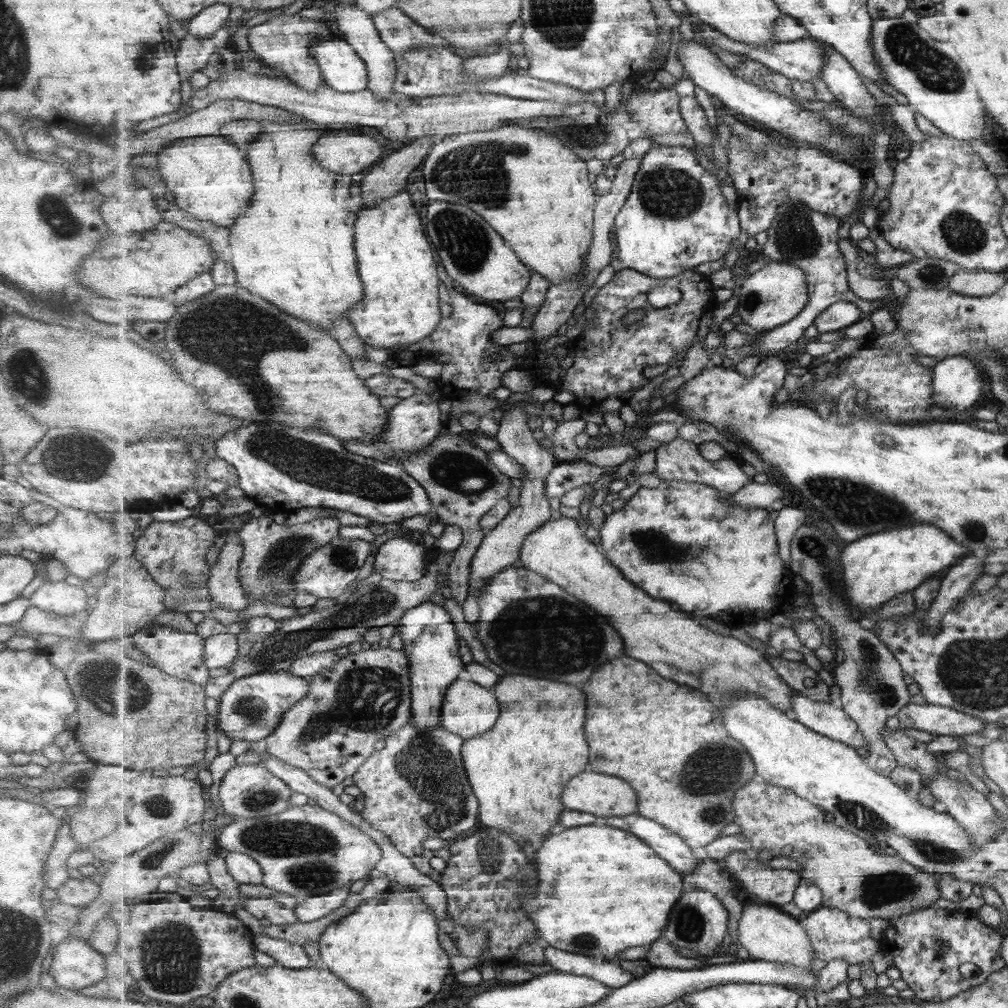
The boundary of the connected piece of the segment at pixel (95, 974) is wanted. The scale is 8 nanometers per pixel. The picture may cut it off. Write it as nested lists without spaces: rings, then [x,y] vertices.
[[[68,935],[55,946],[48,974],[55,981],[56,987],[78,991],[104,978],[104,958],[103,955],[95,953],[85,940],[78,940]]]

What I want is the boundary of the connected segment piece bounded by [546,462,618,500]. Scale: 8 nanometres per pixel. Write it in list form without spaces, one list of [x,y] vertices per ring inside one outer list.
[[[595,462],[591,463],[560,463],[549,474],[547,478],[548,498],[561,499],[567,492],[575,488],[582,488],[585,484],[591,484],[598,480],[603,473],[614,472],[618,467],[602,468],[597,467]]]

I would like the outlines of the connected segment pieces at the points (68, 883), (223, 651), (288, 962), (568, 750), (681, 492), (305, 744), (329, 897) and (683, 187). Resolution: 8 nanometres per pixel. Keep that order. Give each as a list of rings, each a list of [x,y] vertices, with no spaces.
[[[67,877],[63,884],[55,889],[56,900],[60,903],[80,908],[87,906],[98,894],[98,883],[95,878],[75,879]]]
[[[229,632],[209,637],[203,656],[207,667],[220,670],[230,667],[239,656],[239,645],[239,637]]]
[[[255,935],[254,942],[257,950],[268,954],[280,966],[291,969],[311,969],[314,966],[310,954],[301,944],[270,938],[267,935]]]
[[[511,673],[501,678],[494,691],[501,706],[495,728],[491,727],[487,734],[467,739],[462,746],[464,766],[479,799],[479,822],[484,828],[505,831],[513,838],[519,836],[519,840],[531,840],[533,834],[547,836],[559,822],[559,814],[565,810],[561,802],[565,784],[573,776],[585,772],[585,766],[589,764],[589,742],[585,738],[587,696],[573,684]]]
[[[671,480],[670,482],[660,482],[657,488],[640,488],[630,499],[625,502],[625,506],[612,512],[606,516],[603,527],[600,529],[601,546],[605,554],[609,556],[611,562],[615,566],[619,566],[623,574],[627,574],[627,578],[631,578],[631,582],[635,582],[637,586],[643,586],[643,590],[647,590],[653,598],[663,598],[669,601],[683,611],[691,613],[697,618],[710,617],[715,620],[724,622],[727,626],[741,626],[757,620],[768,619],[776,612],[780,611],[785,601],[795,596],[794,579],[795,574],[791,568],[785,565],[780,555],[780,546],[778,536],[776,534],[773,516],[770,509],[759,507],[739,507],[733,505],[732,494],[725,494],[716,490],[713,486],[702,484],[701,482],[683,482],[679,480]]]
[[[378,648],[360,650],[345,655],[333,667],[309,679],[309,693],[284,715],[275,733],[265,740],[268,751],[297,768],[303,769],[315,781],[329,787],[341,784],[353,776],[375,752],[375,742],[386,740],[396,730],[411,721],[411,662],[402,649]]]
[[[347,887],[331,890],[331,892],[321,894],[321,896],[309,896],[298,902],[294,911],[297,913],[299,921],[310,923],[342,907],[351,896],[351,890],[348,890]]]
[[[653,145],[642,157],[635,184],[625,206],[616,216],[614,231],[619,253],[618,259],[626,268],[638,270],[655,278],[671,278],[694,269],[703,262],[723,259],[741,236],[737,209],[732,207],[719,185],[719,177],[699,164],[693,148],[683,146]]]

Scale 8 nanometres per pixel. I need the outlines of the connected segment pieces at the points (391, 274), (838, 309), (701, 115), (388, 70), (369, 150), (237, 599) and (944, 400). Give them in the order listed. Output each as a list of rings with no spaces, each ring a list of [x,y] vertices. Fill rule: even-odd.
[[[407,189],[389,199],[371,201],[363,205],[355,223],[355,251],[358,259],[359,276],[365,286],[363,301],[349,309],[350,321],[356,326],[357,334],[373,348],[394,351],[399,346],[422,341],[439,328],[440,286],[437,276],[437,258],[433,244],[423,228],[419,210]]]
[[[841,301],[829,306],[821,316],[817,316],[815,326],[820,333],[837,332],[857,324],[863,316],[866,316],[865,313],[856,304]]]
[[[680,79],[673,88],[681,96],[680,108],[683,119],[686,120],[687,130],[693,136],[695,144],[707,147],[715,138],[711,125],[707,122],[703,106],[697,102],[695,88],[697,85],[691,79]]]
[[[334,2],[334,11],[332,12],[335,26],[340,36],[346,42],[349,42],[358,55],[366,62],[370,82],[368,88],[375,91],[375,95],[379,97],[387,97],[393,90],[395,85],[395,77],[397,77],[397,62],[389,46],[382,40],[380,33],[377,30],[375,21],[365,10],[362,10],[358,5],[351,6],[345,2]]]
[[[351,129],[325,131],[315,142],[313,155],[327,170],[341,176],[351,176],[377,165],[383,156],[380,140]]]
[[[240,530],[226,538],[225,545],[219,552],[217,564],[213,564],[209,572],[208,586],[212,600],[229,610],[245,610],[249,606],[248,592],[239,580],[239,568],[244,555],[244,546],[241,542]]]
[[[957,355],[944,358],[937,363],[933,369],[933,398],[937,402],[937,407],[949,408],[953,412],[967,412],[969,408],[973,408],[977,404],[977,400],[983,394],[983,380],[981,378],[981,370],[979,364],[973,364],[971,360],[965,356]]]

